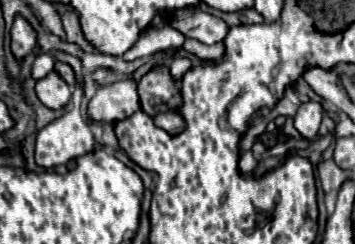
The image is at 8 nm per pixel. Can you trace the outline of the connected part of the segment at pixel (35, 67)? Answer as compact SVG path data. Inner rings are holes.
M38 54L31 68L32 77L36 80L47 76L54 69L53 58L49 54Z

